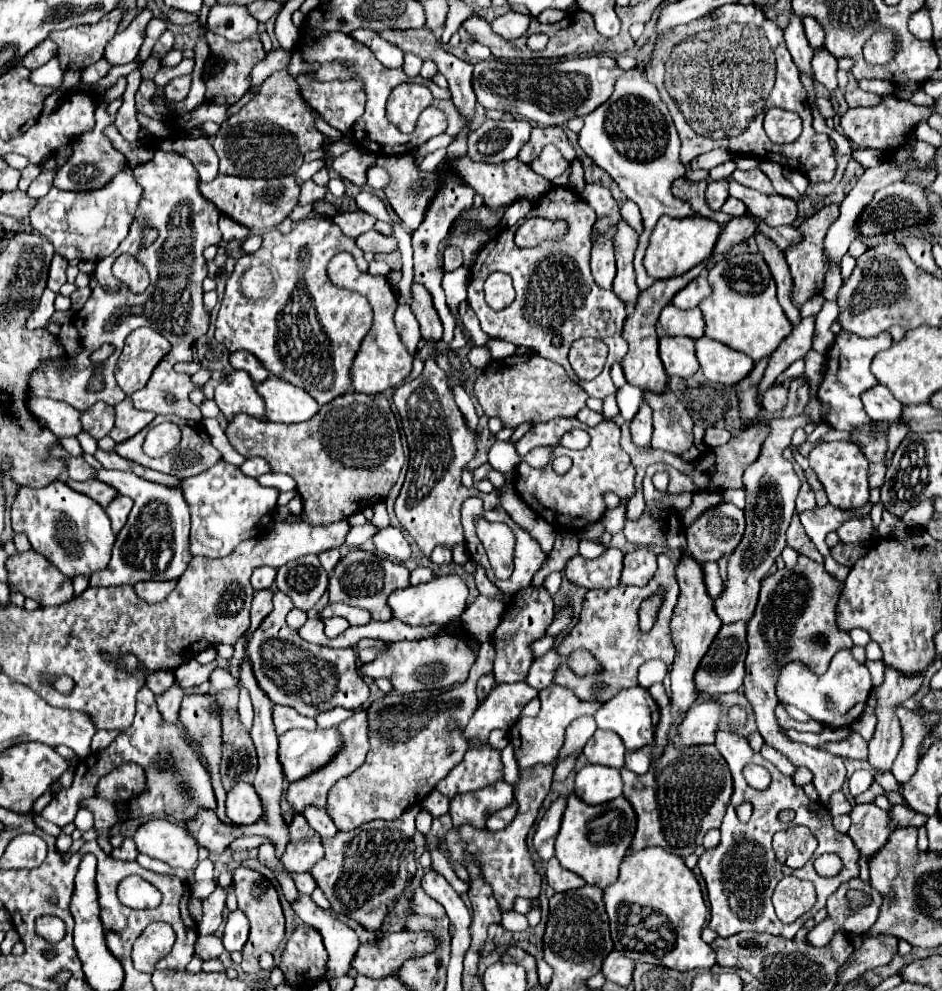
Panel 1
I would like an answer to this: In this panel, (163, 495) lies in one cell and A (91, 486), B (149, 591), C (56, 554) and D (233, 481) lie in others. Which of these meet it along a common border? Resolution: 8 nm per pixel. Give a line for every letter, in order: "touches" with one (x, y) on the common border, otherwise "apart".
A: touches (107, 484)
B: touches (155, 580)
C: touches (109, 559)
D: touches (190, 519)

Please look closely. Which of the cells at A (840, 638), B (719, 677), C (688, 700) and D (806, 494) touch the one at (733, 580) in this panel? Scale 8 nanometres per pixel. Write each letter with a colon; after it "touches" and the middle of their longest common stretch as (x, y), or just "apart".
A: touches (757, 597)
B: touches (735, 621)
C: touches (715, 613)
D: touches (799, 487)

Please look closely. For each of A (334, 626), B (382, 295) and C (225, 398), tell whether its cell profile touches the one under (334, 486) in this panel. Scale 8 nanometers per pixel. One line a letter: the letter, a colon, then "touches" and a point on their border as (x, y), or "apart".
A: apart
B: touches (366, 392)
C: touches (246, 415)

